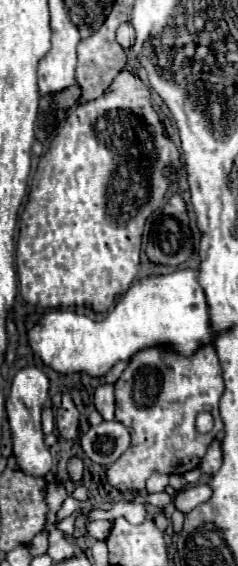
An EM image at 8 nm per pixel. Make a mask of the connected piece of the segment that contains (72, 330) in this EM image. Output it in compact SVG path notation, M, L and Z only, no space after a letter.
M182 269L170 275L156 275L138 281L100 323L74 311L48 311L34 323L34 327L28 329L28 345L34 355L38 355L44 365L54 371L86 371L92 377L106 375L116 361L128 361L136 351L150 345L170 343L174 351L192 355L198 345L210 343L214 337L208 321L206 297L196 275L196 269Z

